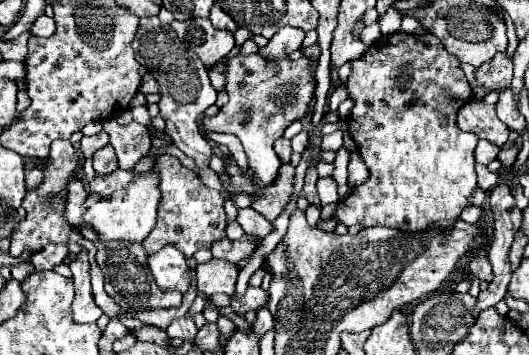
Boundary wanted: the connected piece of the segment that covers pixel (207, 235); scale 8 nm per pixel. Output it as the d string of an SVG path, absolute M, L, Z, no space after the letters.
M161 155L155 167L159 169L159 177L161 177L161 201L159 201L155 229L141 243L145 251L151 255L163 249L165 245L175 245L189 259L195 251L209 249L213 241L225 237L227 217L225 217L223 203L227 201L229 195L205 187L193 171L185 169L179 163L177 157Z

